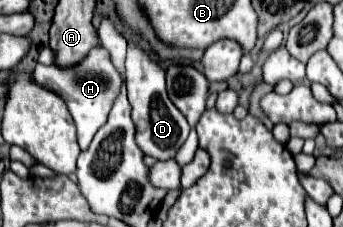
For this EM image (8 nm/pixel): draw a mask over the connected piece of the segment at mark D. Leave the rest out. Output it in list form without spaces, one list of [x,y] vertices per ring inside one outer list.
[[[128,45],[126,57],[126,79],[128,79],[128,101],[132,107],[132,121],[136,127],[136,141],[144,155],[150,155],[158,161],[168,161],[176,157],[176,151],[182,147],[190,133],[186,117],[174,107],[166,93],[164,69],[154,63],[142,49]]]

